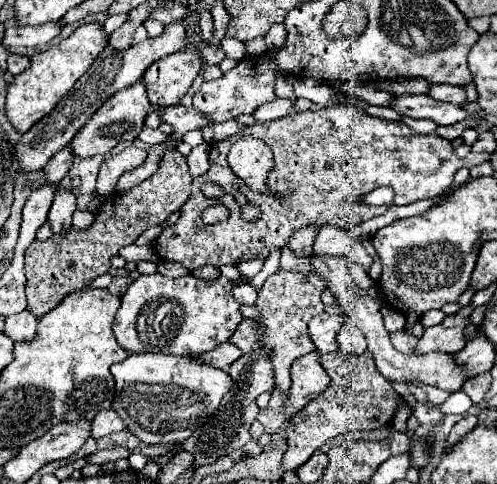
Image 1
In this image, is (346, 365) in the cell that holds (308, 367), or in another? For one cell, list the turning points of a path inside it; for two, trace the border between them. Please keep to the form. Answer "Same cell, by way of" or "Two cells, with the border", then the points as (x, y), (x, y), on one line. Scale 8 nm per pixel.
Two cells, with the border (288, 421), (330, 384), (329, 375), (319, 362), (320, 355)

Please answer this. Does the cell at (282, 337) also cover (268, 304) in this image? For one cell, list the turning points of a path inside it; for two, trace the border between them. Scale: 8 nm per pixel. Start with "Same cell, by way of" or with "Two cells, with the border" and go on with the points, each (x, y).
Same cell, by way of (272, 320)

